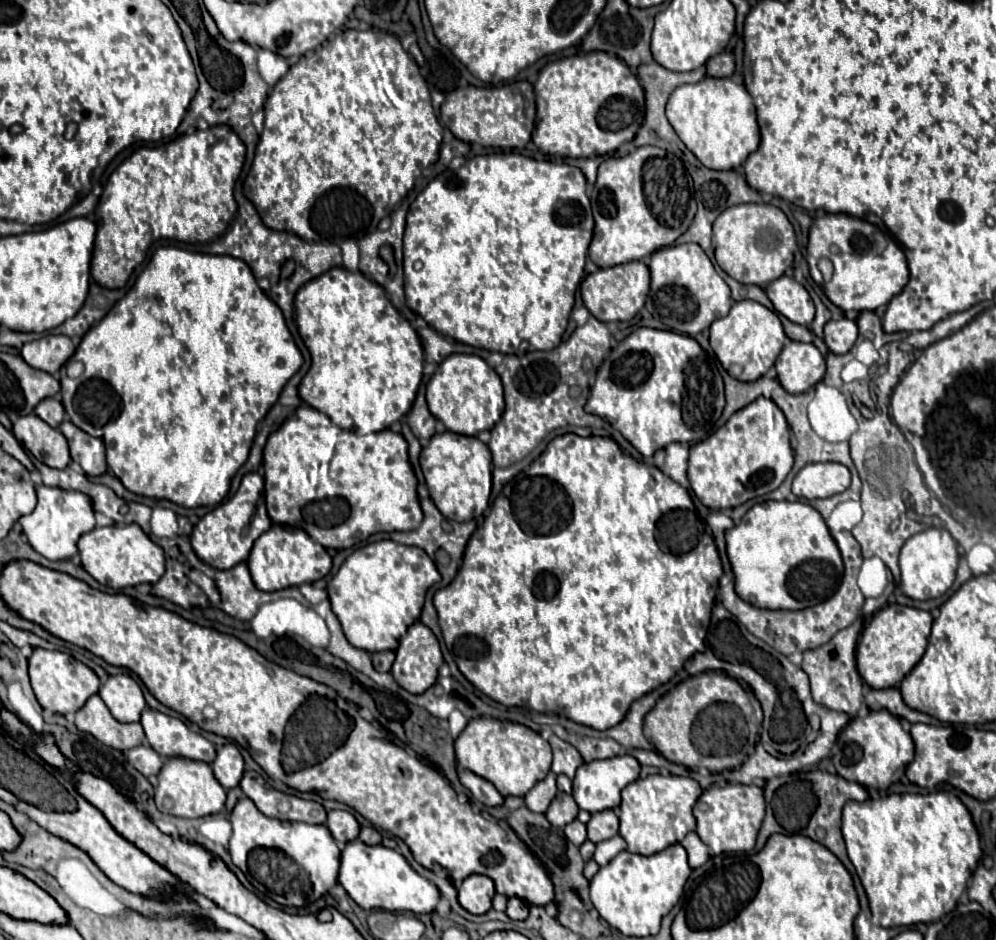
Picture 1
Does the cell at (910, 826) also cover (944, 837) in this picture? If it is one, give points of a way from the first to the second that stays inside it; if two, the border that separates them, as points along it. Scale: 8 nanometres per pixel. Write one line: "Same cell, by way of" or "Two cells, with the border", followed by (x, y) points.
Same cell, by way of (921, 833), (932, 835)

